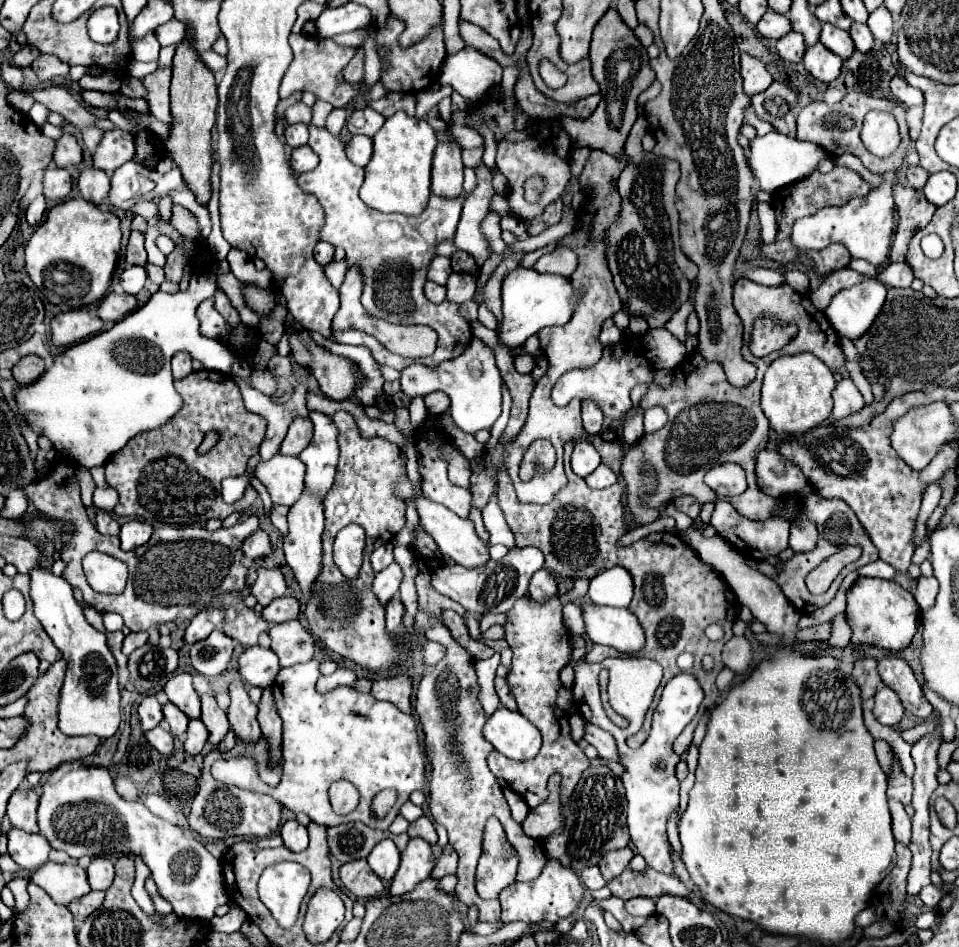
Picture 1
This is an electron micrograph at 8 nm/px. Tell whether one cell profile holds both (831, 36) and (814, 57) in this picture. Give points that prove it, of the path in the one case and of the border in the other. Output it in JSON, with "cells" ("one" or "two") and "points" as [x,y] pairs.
{"cells":"two","points":[[820,42],[822,42],[828,49],[830,49],[830,51],[833,51],[834,53],[836,53],[836,55],[839,55],[843,60]]}

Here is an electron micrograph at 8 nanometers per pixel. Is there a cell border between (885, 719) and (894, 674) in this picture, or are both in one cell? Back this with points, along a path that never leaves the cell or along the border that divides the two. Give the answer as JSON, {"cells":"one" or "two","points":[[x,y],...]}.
{"cells":"two","points":[[882,683],[888,685],[888,687],[891,687],[898,694],[898,697],[900,698],[900,701],[902,701],[902,705],[904,706],[906,714]]}

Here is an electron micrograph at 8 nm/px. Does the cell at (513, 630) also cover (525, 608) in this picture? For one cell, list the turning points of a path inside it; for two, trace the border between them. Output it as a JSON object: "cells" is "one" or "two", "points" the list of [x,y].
{"cells":"one","points":[[520,620]]}

